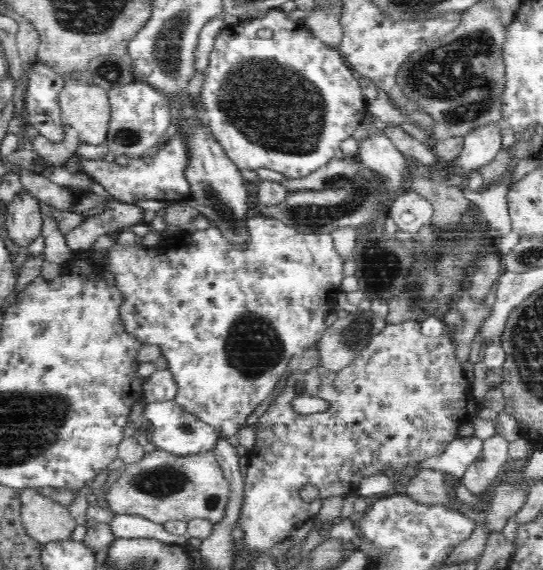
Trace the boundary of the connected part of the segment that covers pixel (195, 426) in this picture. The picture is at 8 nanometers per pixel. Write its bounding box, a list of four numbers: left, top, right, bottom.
[143,399,219,455]

